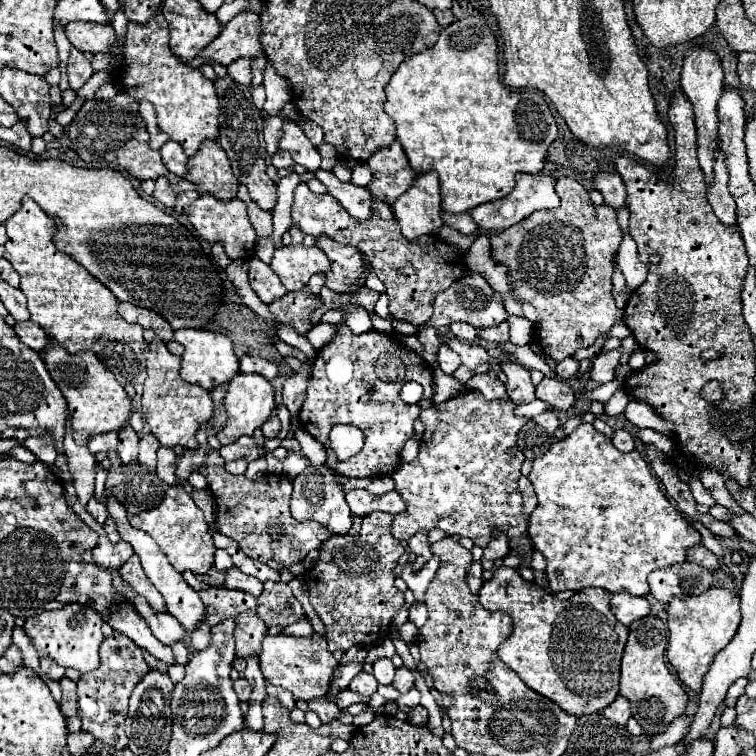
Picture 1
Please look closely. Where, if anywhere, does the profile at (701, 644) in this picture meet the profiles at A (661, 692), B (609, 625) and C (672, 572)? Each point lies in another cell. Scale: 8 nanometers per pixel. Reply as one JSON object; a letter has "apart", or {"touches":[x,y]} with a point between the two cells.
{"A":{"touches":[668,640]},"B":"apart","C":{"touches":[688,596]}}

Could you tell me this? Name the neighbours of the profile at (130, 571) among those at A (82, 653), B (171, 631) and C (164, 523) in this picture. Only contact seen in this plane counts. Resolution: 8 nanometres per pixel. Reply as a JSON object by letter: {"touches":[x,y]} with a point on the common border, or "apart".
{"A":"apart","B":{"touches":[139,594]},"C":"apart"}

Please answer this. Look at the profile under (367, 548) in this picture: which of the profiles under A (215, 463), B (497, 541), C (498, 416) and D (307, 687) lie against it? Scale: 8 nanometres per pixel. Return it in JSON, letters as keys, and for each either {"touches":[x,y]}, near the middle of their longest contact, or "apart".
{"A":{"touches":[324,540]},"B":"apart","C":{"touches":[391,531]},"D":{"touches":[327,645]}}

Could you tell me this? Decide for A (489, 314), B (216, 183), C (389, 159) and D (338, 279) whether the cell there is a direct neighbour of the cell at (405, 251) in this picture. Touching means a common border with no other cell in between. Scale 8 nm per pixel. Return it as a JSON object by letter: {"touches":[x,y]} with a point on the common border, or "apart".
{"A":{"touches":[438,293]},"B":"apart","C":{"touches":[381,200]},"D":{"touches":[338,242]}}

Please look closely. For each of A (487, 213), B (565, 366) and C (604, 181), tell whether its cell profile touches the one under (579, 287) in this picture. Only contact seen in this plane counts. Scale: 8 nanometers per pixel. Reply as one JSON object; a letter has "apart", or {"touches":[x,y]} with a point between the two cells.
{"A":{"touches":[534,211]},"B":{"touches":[564,358]},"C":{"touches":[610,206]}}

